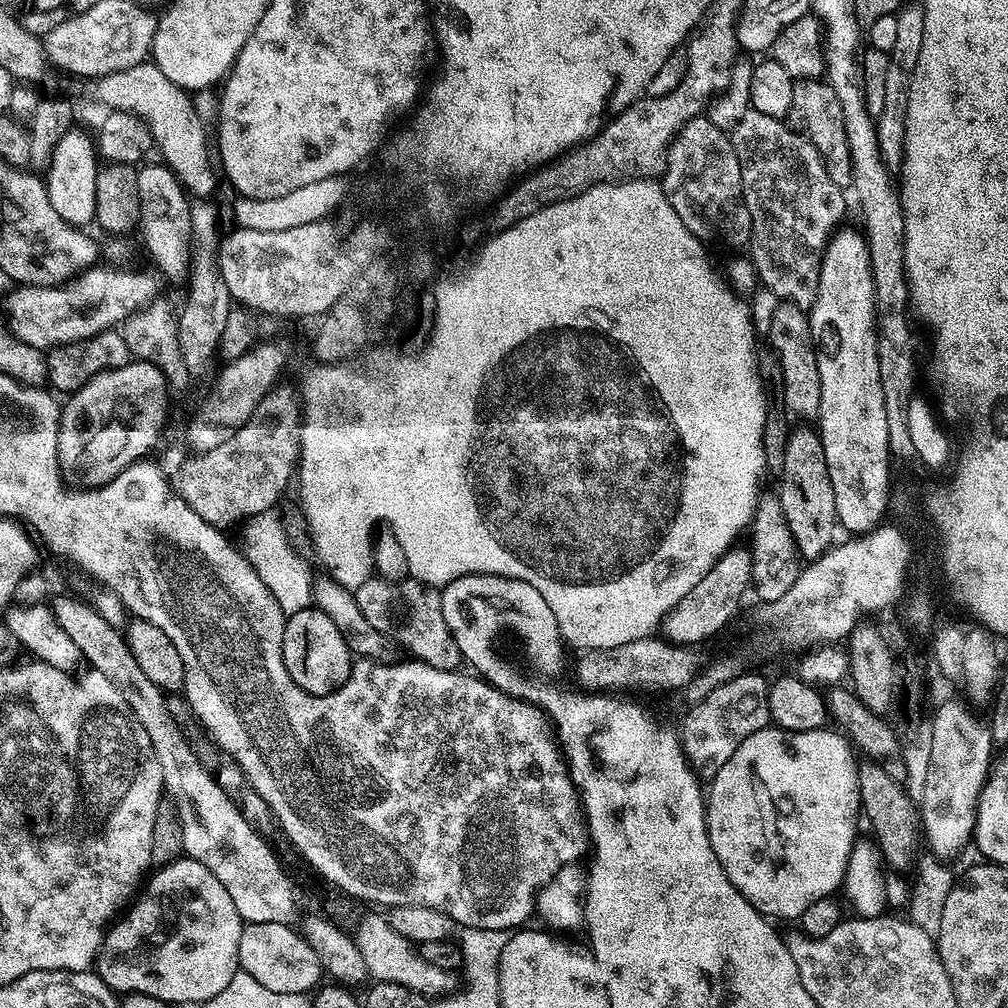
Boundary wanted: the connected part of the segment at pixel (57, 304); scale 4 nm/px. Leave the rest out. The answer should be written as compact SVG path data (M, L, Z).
M96 264L64 284L15 287L4 298L7 329L16 340L41 352L111 331L154 304L162 276L157 269L150 268L136 270Z

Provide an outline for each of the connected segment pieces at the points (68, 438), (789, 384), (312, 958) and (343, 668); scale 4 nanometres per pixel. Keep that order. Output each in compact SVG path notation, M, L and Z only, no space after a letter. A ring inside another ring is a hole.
M131 362L100 372L83 387L67 397L60 418L60 437L58 454L60 467L69 477L77 476L81 485L97 488L109 484L123 468L143 461L144 456L160 440L160 431L168 420L168 381L155 365L143 362Z
M785 304L775 305L777 308L772 312L772 321L768 324L768 340L780 359L780 380L784 383L784 404L796 416L801 416L801 421L815 421L820 415L820 399L822 398L822 382L818 378L818 358L816 357L816 339L812 337L812 327L808 321L809 313L805 309Z
M252 923L244 927L242 936L239 938L239 967L241 971L250 974L256 982L276 994L298 994L307 995L311 993L320 983L320 976L324 971L321 962L314 952L310 942L296 932L291 925L282 923Z
M315 606L300 609L285 619L282 658L286 662L290 678L294 678L294 682L302 686L302 690L317 696L326 696L346 683L354 663L354 656L338 626L322 609Z

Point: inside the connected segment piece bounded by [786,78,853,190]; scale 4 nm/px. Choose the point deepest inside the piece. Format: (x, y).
(815, 112)

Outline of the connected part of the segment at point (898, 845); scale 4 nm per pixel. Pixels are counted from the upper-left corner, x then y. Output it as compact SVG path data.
M864 762L858 767L858 790L862 816L863 819L868 819L868 824L876 835L875 847L883 863L890 864L894 868L910 867L911 869L918 856L916 847L922 844L921 818L914 800L904 793L903 788L904 786L899 781L890 778L890 774L882 770L880 764Z

